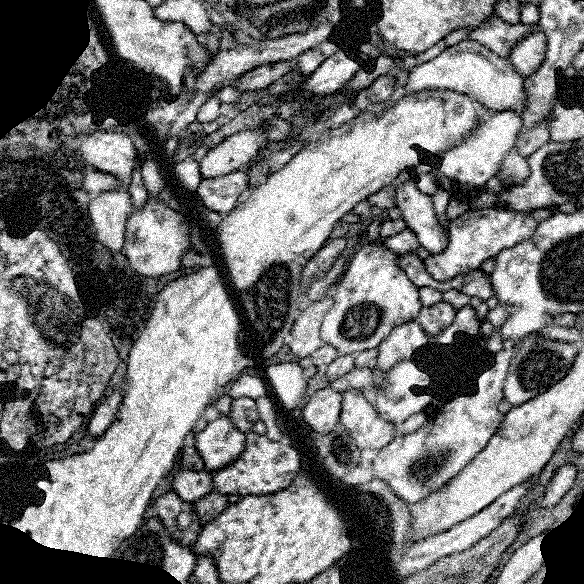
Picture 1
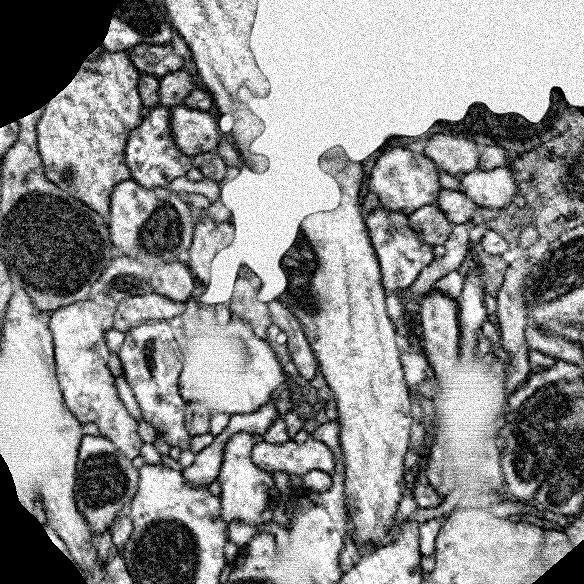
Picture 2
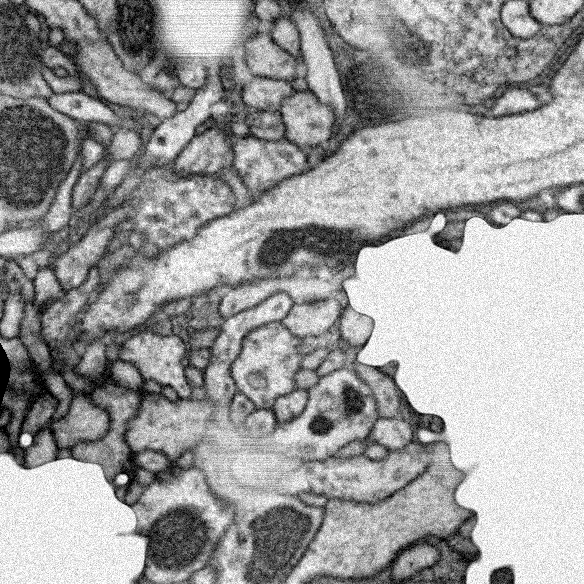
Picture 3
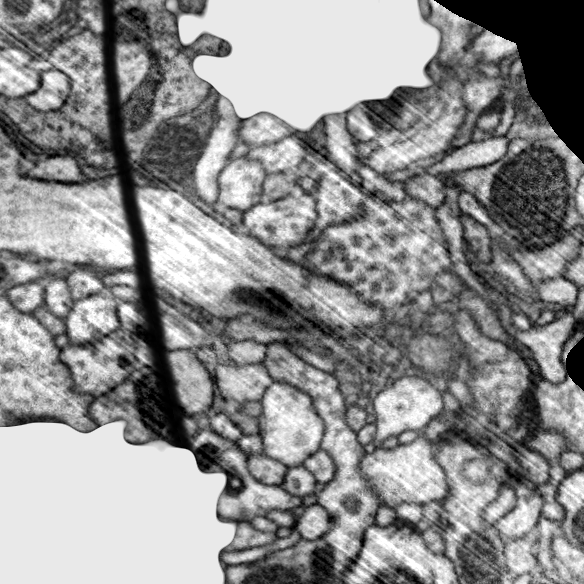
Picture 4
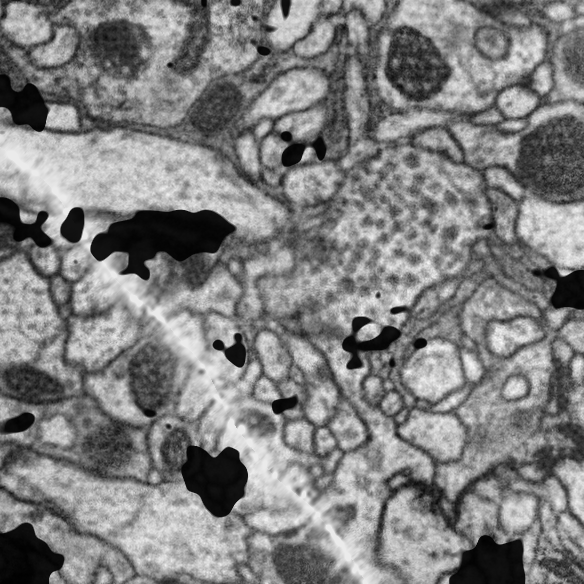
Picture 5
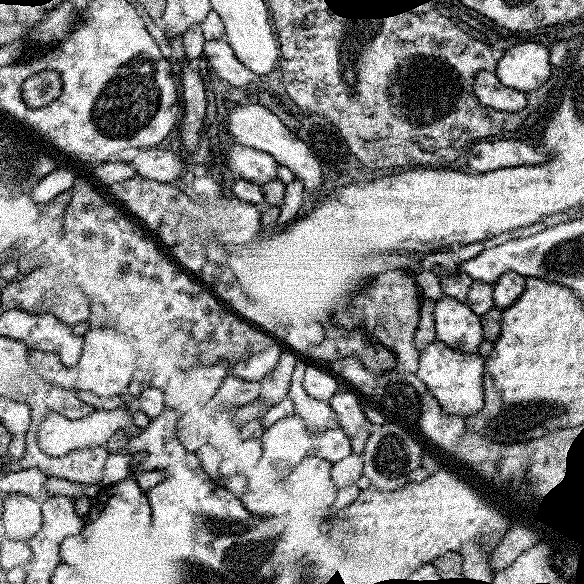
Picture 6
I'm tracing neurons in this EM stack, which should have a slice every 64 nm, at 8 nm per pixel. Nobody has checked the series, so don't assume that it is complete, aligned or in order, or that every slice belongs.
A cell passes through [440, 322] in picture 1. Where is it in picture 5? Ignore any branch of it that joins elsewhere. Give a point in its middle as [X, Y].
[325, 443]

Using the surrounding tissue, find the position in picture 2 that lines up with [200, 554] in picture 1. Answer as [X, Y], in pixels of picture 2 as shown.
[114, 57]

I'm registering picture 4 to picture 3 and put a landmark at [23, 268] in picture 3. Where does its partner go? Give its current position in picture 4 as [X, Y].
[538, 312]

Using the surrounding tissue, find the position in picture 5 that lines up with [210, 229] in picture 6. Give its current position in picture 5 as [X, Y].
[332, 193]

